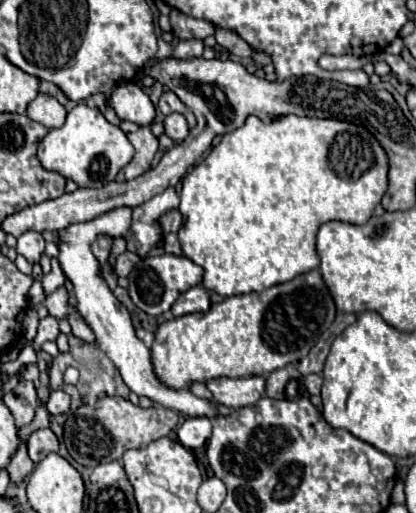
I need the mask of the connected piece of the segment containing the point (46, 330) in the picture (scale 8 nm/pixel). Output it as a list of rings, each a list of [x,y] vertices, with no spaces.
[[[48,315],[46,319],[40,319],[40,325],[38,325],[38,335],[34,339],[34,345],[40,347],[44,341],[56,341],[58,337],[58,319]]]

